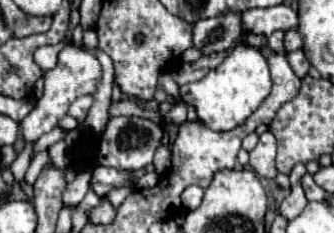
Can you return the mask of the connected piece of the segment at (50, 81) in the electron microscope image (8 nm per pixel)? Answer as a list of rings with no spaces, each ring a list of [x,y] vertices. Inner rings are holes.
[[[65,47],[59,51],[57,55],[57,67],[45,71],[43,79],[45,79],[45,91],[43,97],[37,101],[35,109],[21,121],[21,133],[25,137],[25,141],[35,141],[39,139],[43,133],[51,131],[55,127],[55,123],[67,115],[69,105],[81,97],[81,95],[93,95],[97,91],[97,85],[101,81],[103,69],[99,59],[89,51],[89,49],[77,49],[77,47]]]

